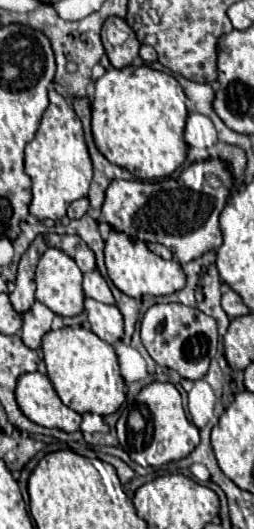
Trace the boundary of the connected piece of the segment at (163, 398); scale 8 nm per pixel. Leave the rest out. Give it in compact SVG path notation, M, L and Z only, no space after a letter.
M151 382L131 404L131 416L121 416L117 436L123 450L141 466L162 466L185 458L199 444L199 430L189 422L179 390L169 382Z

